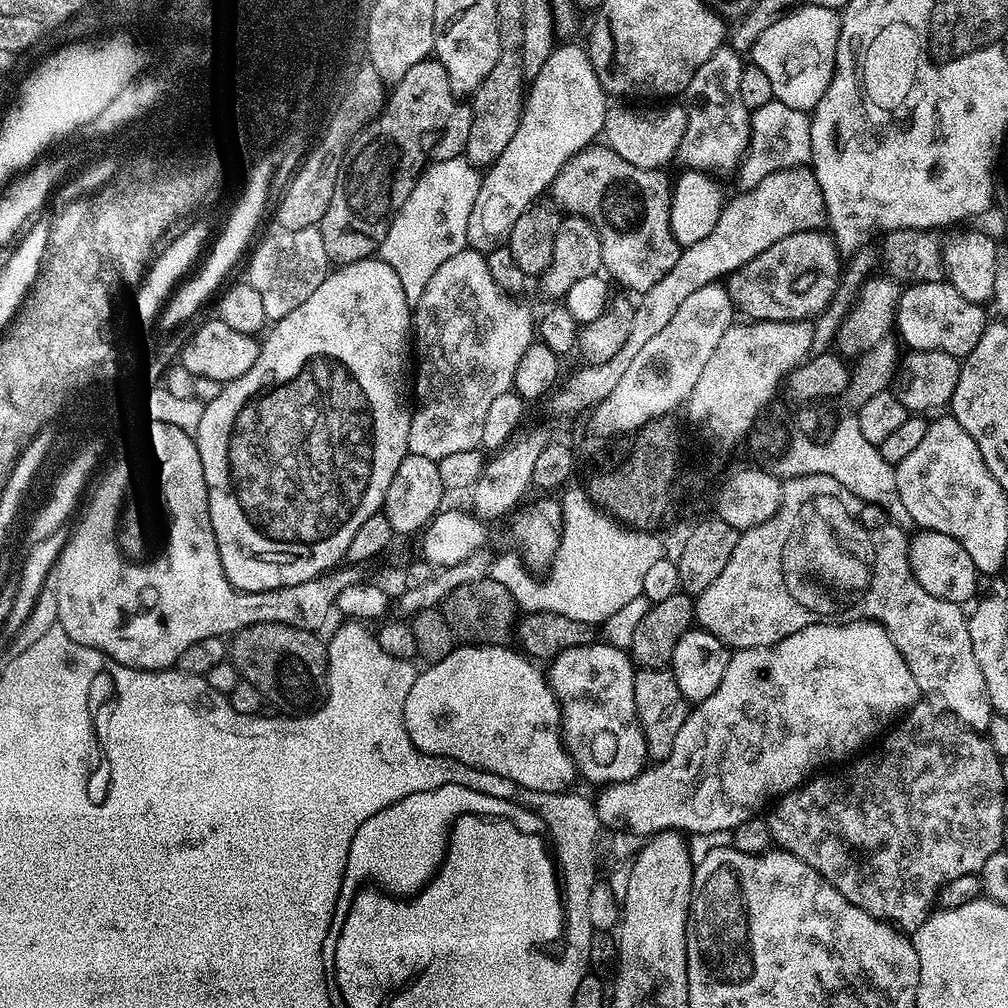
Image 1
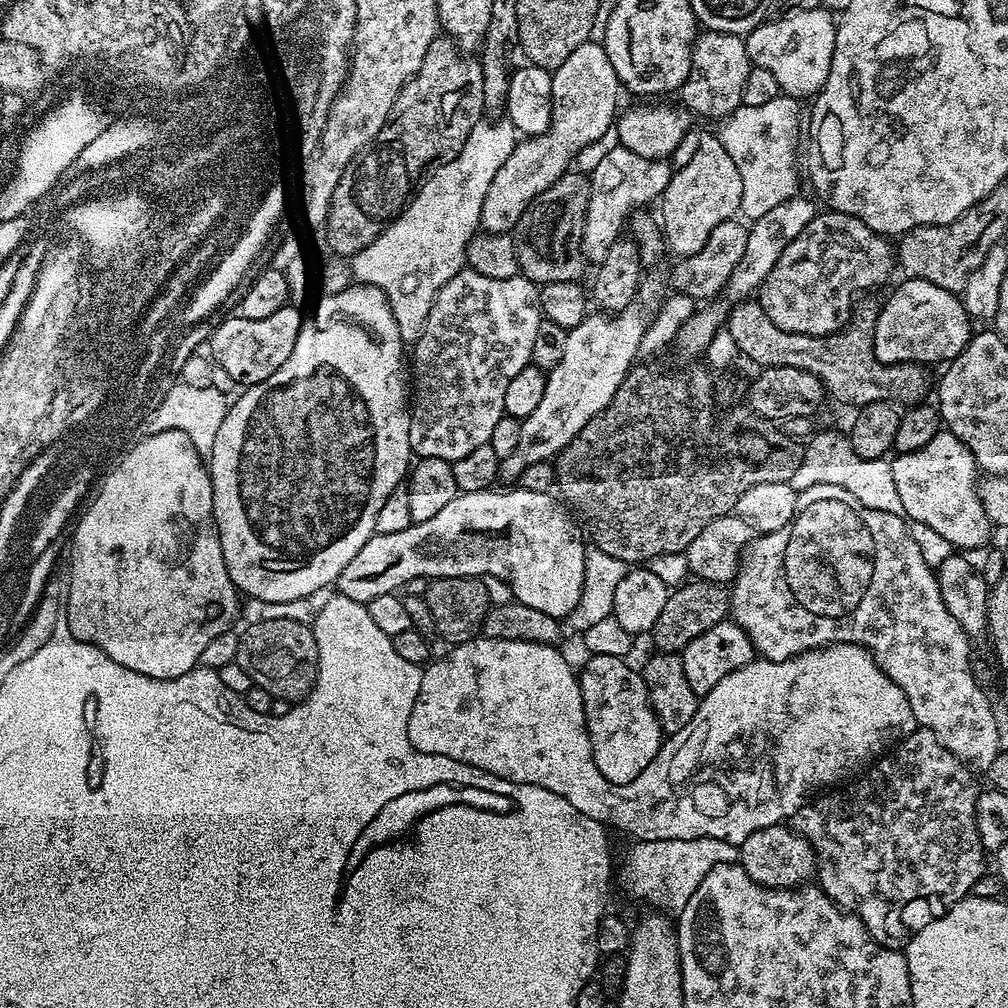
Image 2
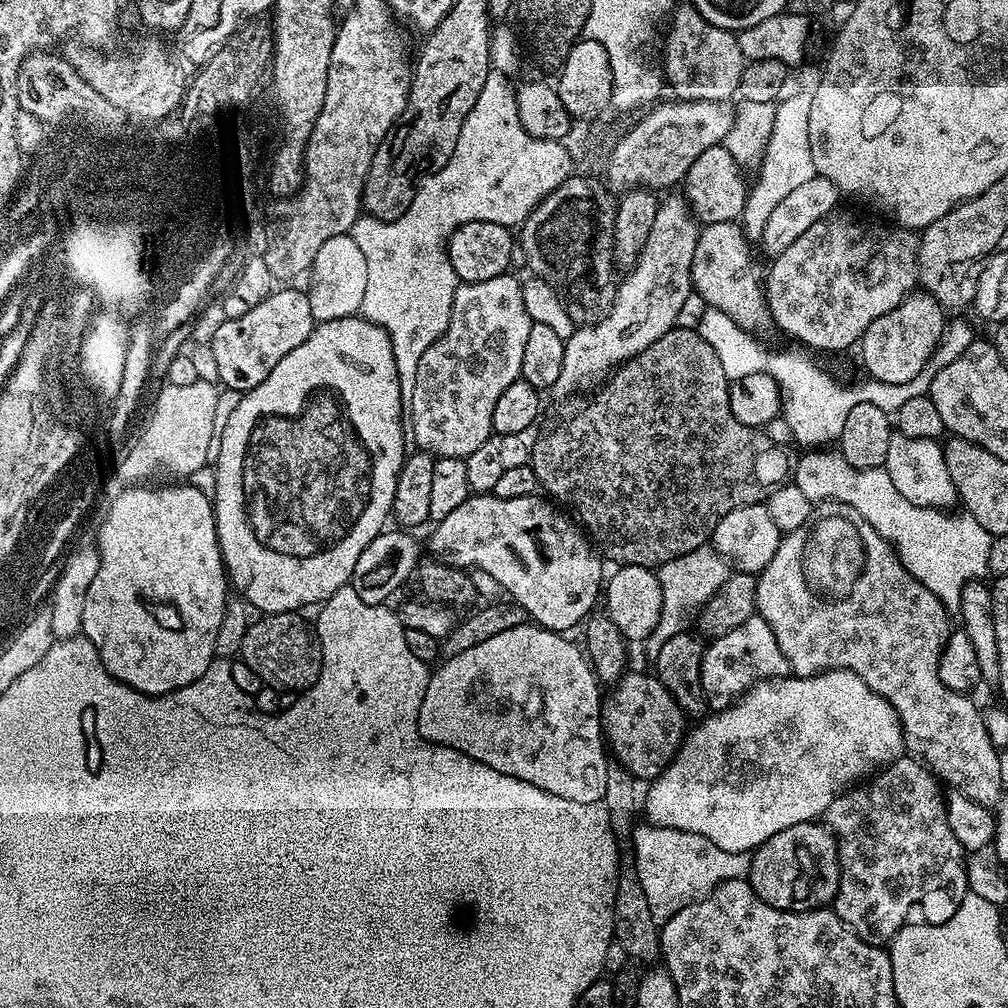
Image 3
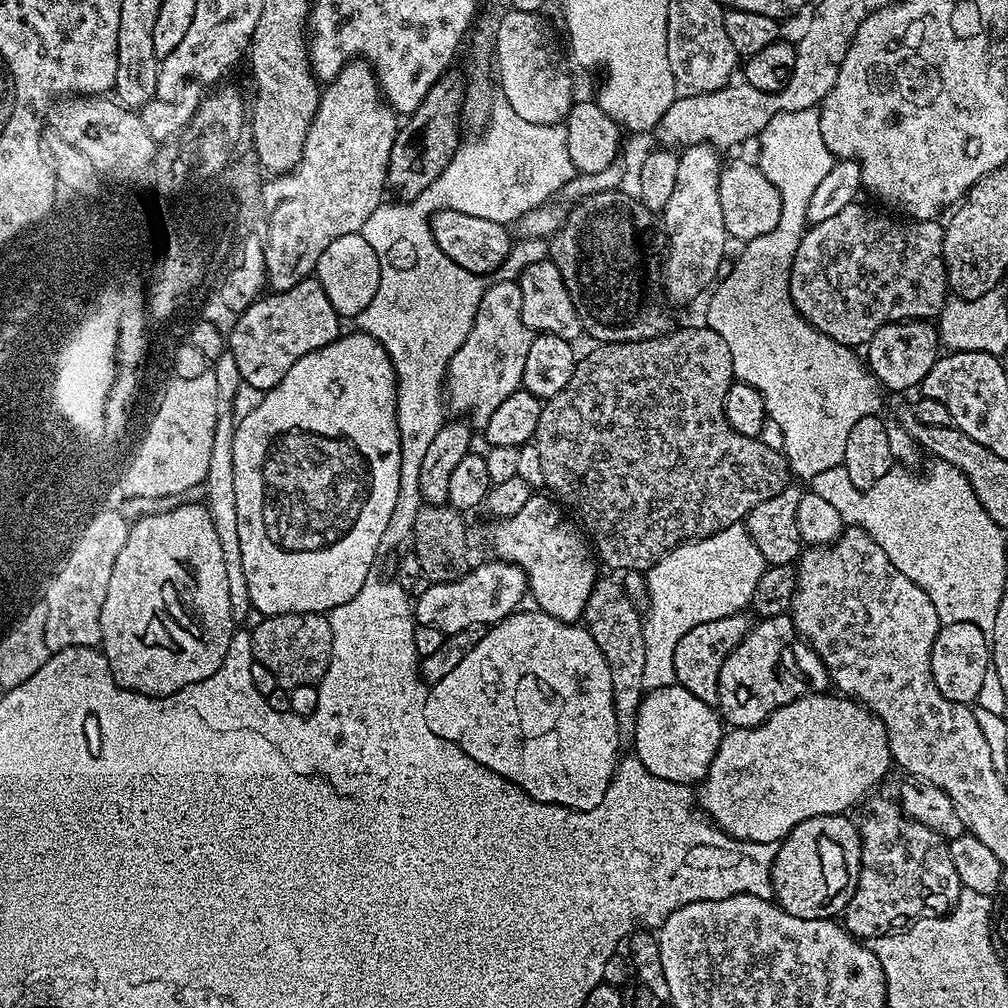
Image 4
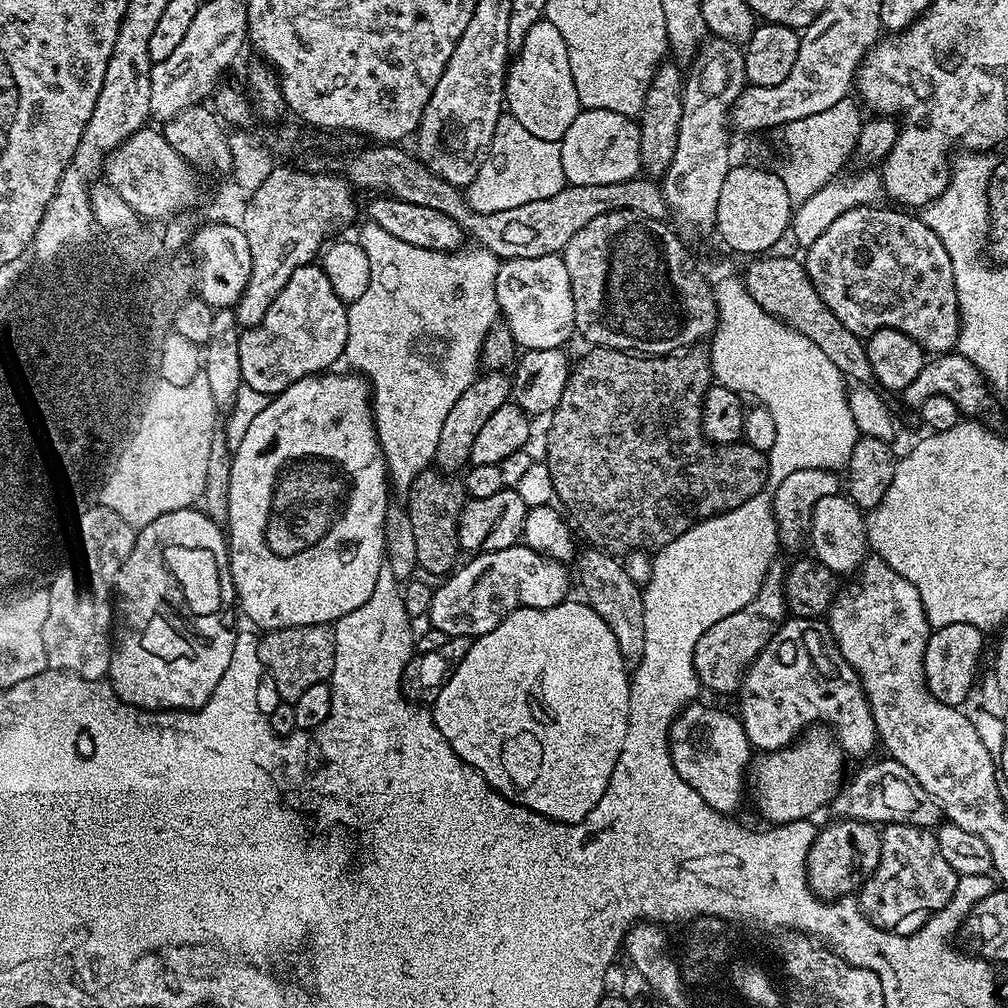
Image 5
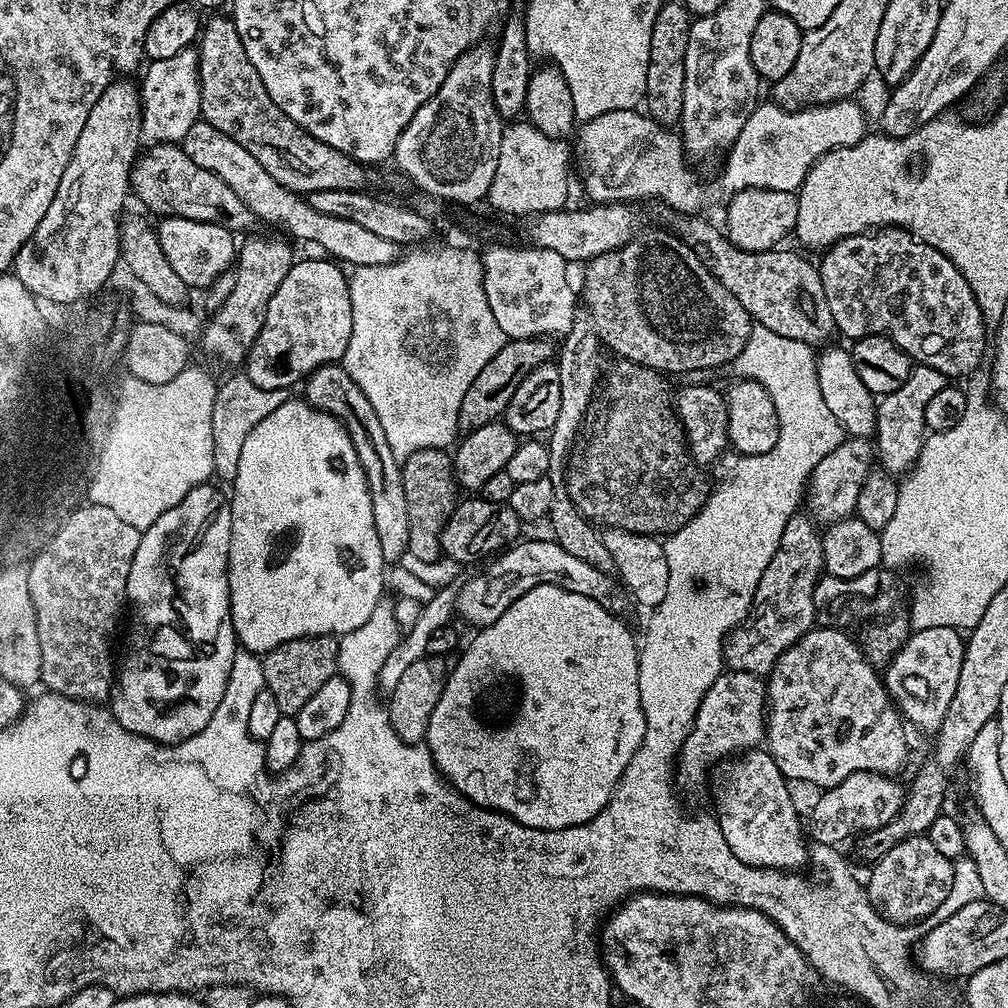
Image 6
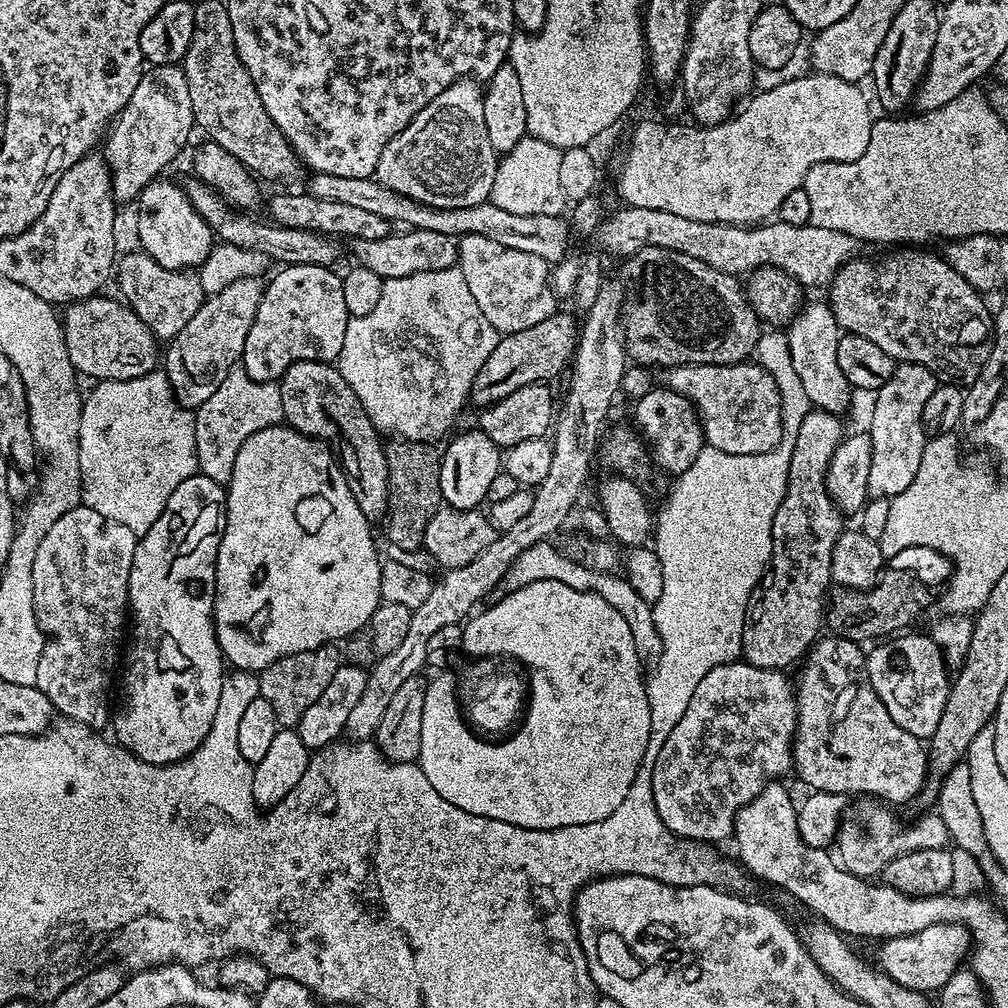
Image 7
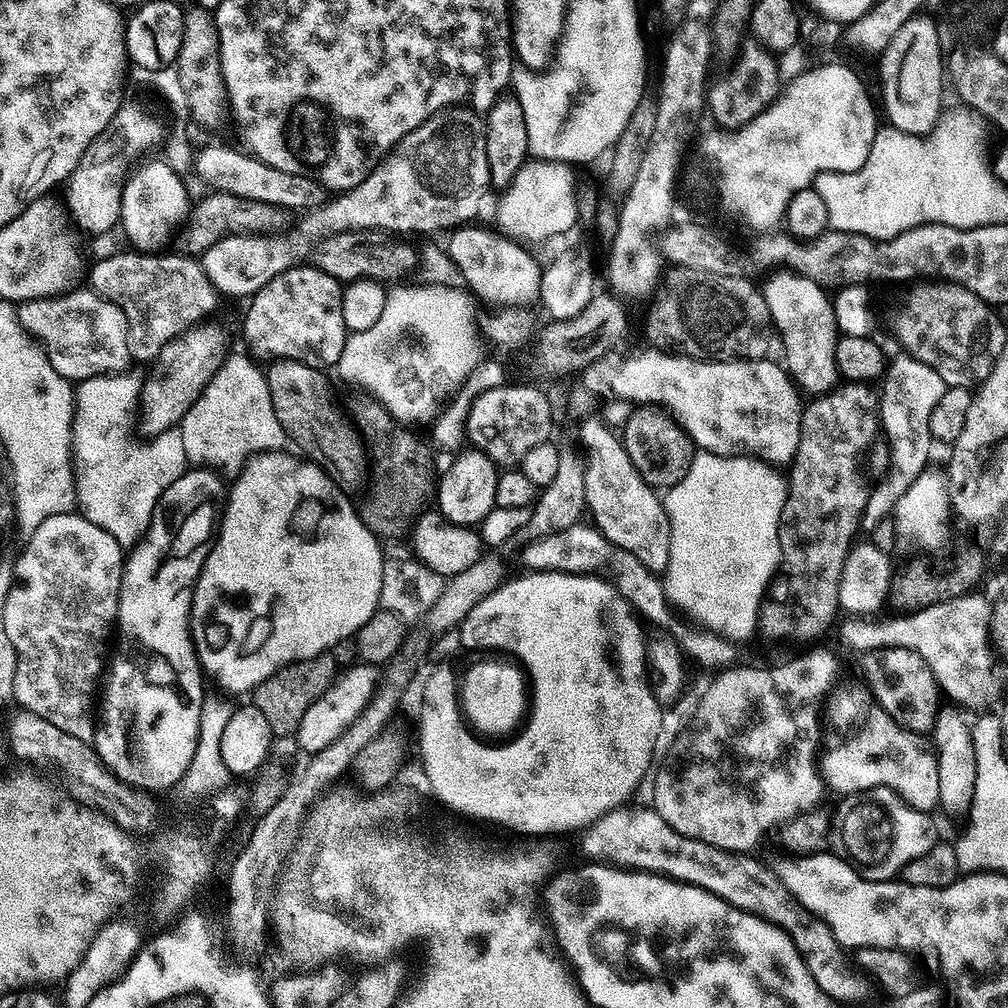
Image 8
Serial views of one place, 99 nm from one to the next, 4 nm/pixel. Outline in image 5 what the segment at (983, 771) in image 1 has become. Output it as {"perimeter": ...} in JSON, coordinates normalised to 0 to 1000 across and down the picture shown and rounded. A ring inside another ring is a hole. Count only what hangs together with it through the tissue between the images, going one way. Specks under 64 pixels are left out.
{"perimeter":[[[878,817],[873,826],[875,835],[875,847],[867,867],[857,874],[851,885],[853,902],[855,907],[867,919],[878,923],[892,922],[892,917],[900,915],[904,909],[909,909],[912,905],[924,907],[934,905],[942,895],[942,887],[946,887],[946,879],[950,872],[948,864],[935,851],[935,843],[931,843],[928,824],[903,819],[902,817]]]}

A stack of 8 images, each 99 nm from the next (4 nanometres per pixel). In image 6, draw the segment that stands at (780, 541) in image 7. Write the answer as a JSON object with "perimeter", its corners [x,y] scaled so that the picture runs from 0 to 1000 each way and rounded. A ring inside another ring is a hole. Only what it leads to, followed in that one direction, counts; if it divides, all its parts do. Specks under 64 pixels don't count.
{"perimeter":[[[789,510],[780,518],[780,526],[776,528],[776,538],[772,538],[772,546],[768,546],[768,554],[764,554],[764,562],[760,562],[760,569],[756,569],[756,577],[752,577],[752,585],[748,585],[746,605],[742,614],[727,623],[726,630],[720,636],[718,658],[727,667],[746,667],[755,673],[765,668],[772,653],[784,641],[793,637],[811,618],[812,608],[809,599],[810,578],[818,570],[817,534],[811,517],[805,511]]]}

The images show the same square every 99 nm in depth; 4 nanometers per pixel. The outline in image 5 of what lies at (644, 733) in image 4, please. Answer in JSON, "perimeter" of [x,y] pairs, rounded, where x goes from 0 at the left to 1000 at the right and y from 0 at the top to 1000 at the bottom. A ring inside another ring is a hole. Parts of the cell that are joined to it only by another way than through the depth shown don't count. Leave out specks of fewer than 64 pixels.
{"perimeter":[[[688,696],[676,705],[671,711],[665,727],[665,745],[669,762],[678,774],[708,804],[719,808],[726,808],[726,805],[734,798],[738,786],[740,790],[740,767],[744,762],[744,755],[748,750],[746,737],[740,732],[740,724],[736,720],[733,709],[717,706],[714,702],[701,702],[695,696]]]}

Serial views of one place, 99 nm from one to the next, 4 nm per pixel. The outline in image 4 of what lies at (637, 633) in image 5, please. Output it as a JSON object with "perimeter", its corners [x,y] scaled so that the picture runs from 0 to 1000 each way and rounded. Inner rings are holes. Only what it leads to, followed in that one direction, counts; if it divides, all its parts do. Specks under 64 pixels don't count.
{"perimeter":[[[599,575],[592,576],[591,583],[586,587],[585,593],[582,594],[582,599],[579,602],[578,616],[581,622],[583,630],[589,633],[590,640],[593,641],[593,645],[598,651],[600,666],[606,671],[606,677],[603,680],[605,686],[609,691],[607,691],[607,697],[611,702],[611,707],[614,711],[630,709],[633,699],[635,699],[635,693],[638,690],[641,680],[639,677],[639,658],[634,655],[635,639],[629,631],[621,618],[617,614],[613,613],[611,609],[611,597],[613,595],[611,591],[611,583],[613,587],[613,581],[607,577],[599,577]]]}

